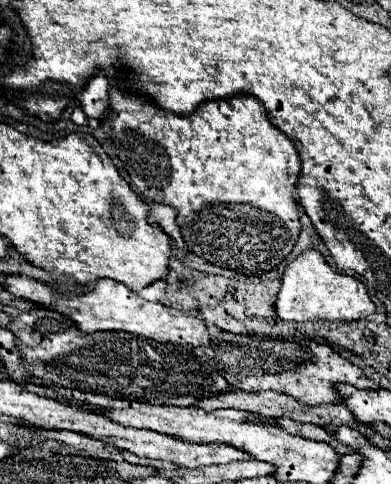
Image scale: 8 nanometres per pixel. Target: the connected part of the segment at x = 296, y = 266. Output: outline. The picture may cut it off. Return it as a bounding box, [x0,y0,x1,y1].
[276,249,374,321]

